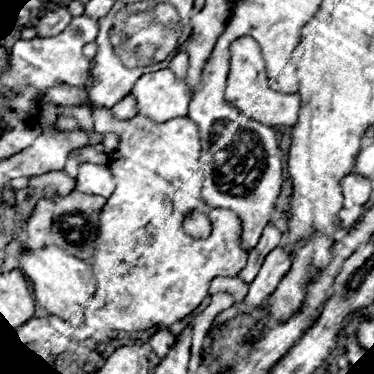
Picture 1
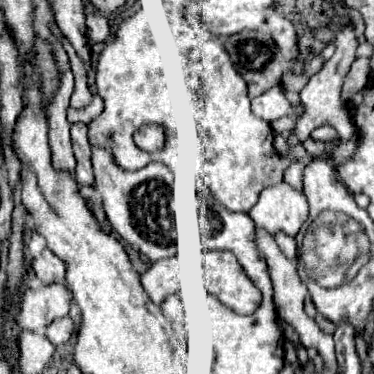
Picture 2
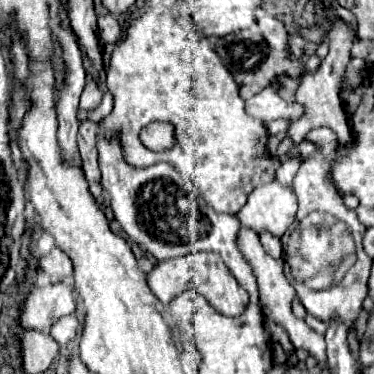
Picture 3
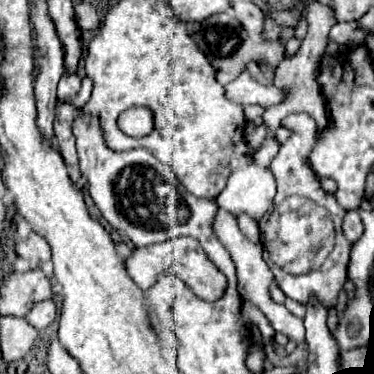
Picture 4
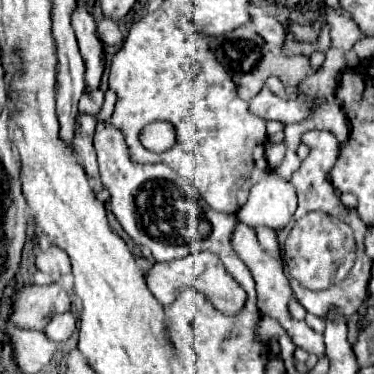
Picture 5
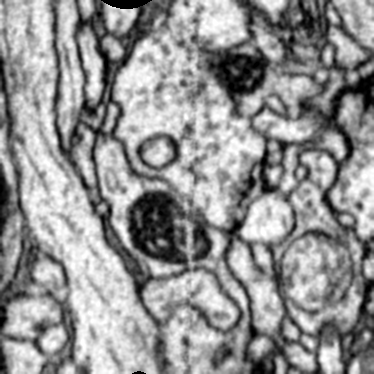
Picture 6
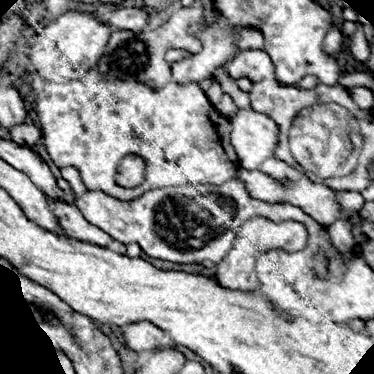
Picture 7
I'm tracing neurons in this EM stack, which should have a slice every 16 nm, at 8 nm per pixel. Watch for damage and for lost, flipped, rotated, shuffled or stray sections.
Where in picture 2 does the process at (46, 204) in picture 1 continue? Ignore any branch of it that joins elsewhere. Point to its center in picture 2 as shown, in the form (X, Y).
(283, 33)

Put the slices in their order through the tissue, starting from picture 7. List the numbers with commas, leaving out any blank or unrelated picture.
7, 6, 5, 4, 3, 2, 1

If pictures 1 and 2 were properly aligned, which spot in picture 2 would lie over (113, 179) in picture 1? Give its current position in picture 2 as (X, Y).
(257, 117)

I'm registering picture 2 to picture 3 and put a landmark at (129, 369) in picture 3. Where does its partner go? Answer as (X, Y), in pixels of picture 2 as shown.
(123, 370)

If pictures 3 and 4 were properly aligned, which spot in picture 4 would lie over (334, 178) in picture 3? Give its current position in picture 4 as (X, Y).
(313, 162)

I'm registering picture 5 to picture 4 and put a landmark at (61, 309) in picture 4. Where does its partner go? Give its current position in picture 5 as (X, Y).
(81, 323)

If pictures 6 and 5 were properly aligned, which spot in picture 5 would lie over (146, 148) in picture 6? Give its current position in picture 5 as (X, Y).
(146, 133)

